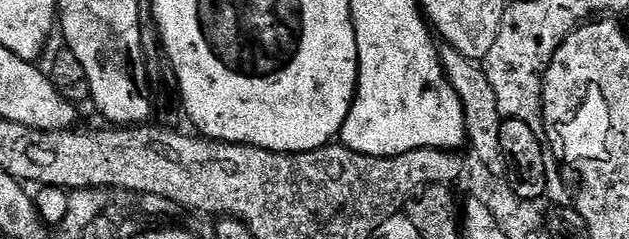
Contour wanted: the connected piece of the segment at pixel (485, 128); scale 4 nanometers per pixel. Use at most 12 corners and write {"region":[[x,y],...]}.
{"region":[[448,45],[445,76],[465,139],[490,174],[507,175],[504,119],[483,67]]}

